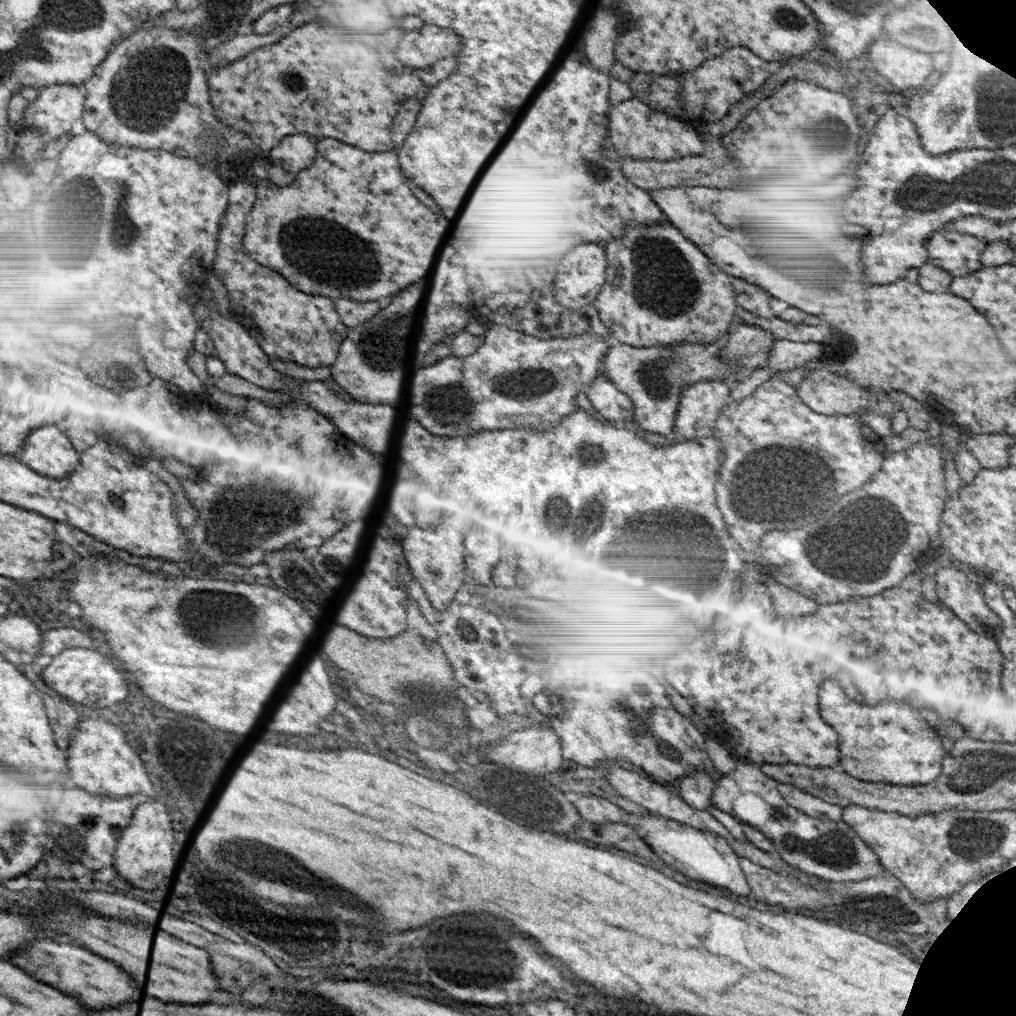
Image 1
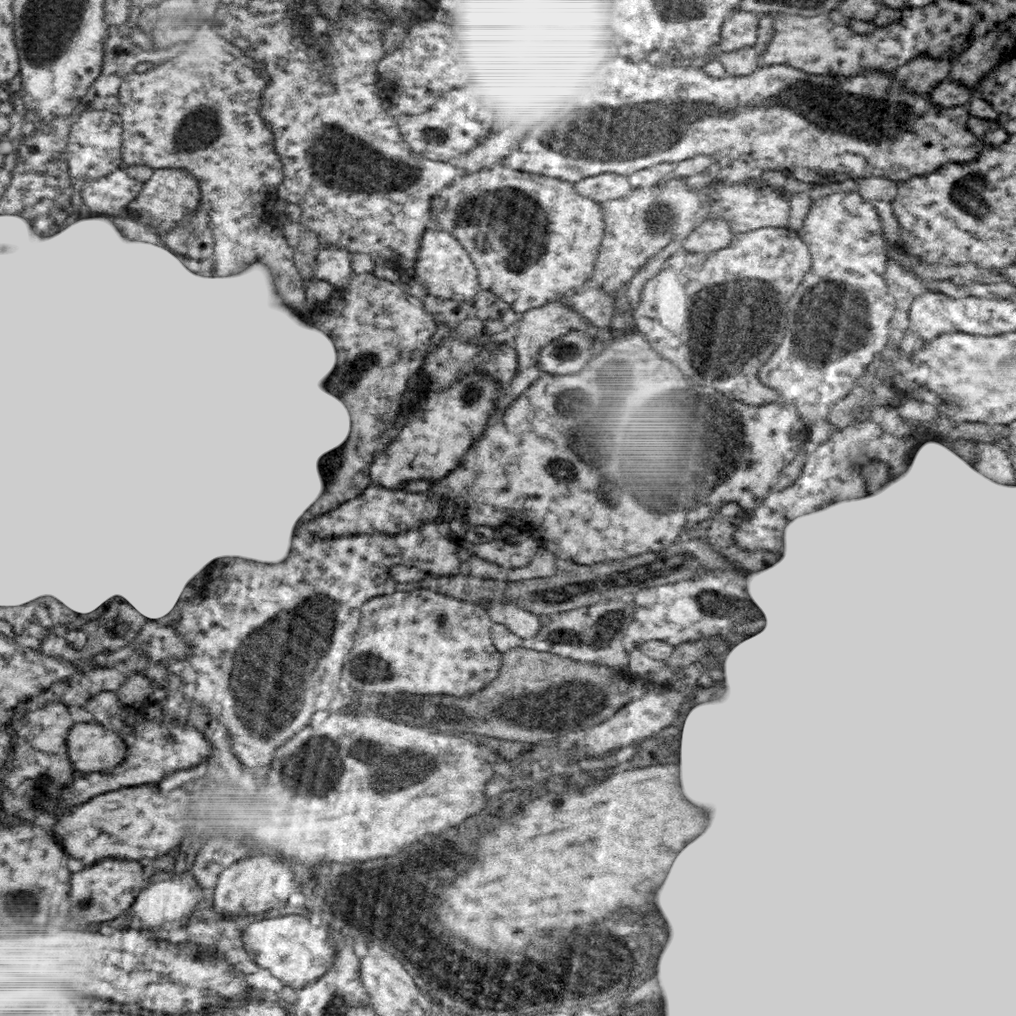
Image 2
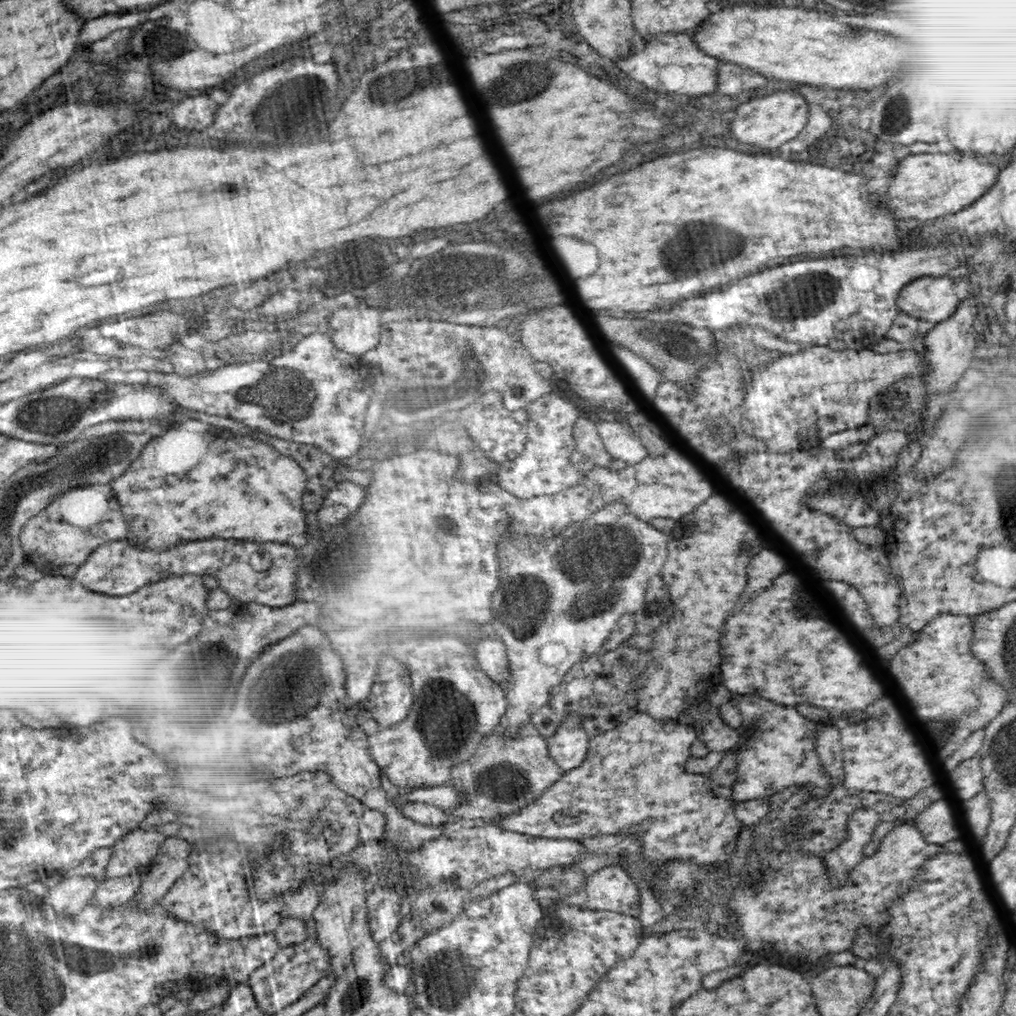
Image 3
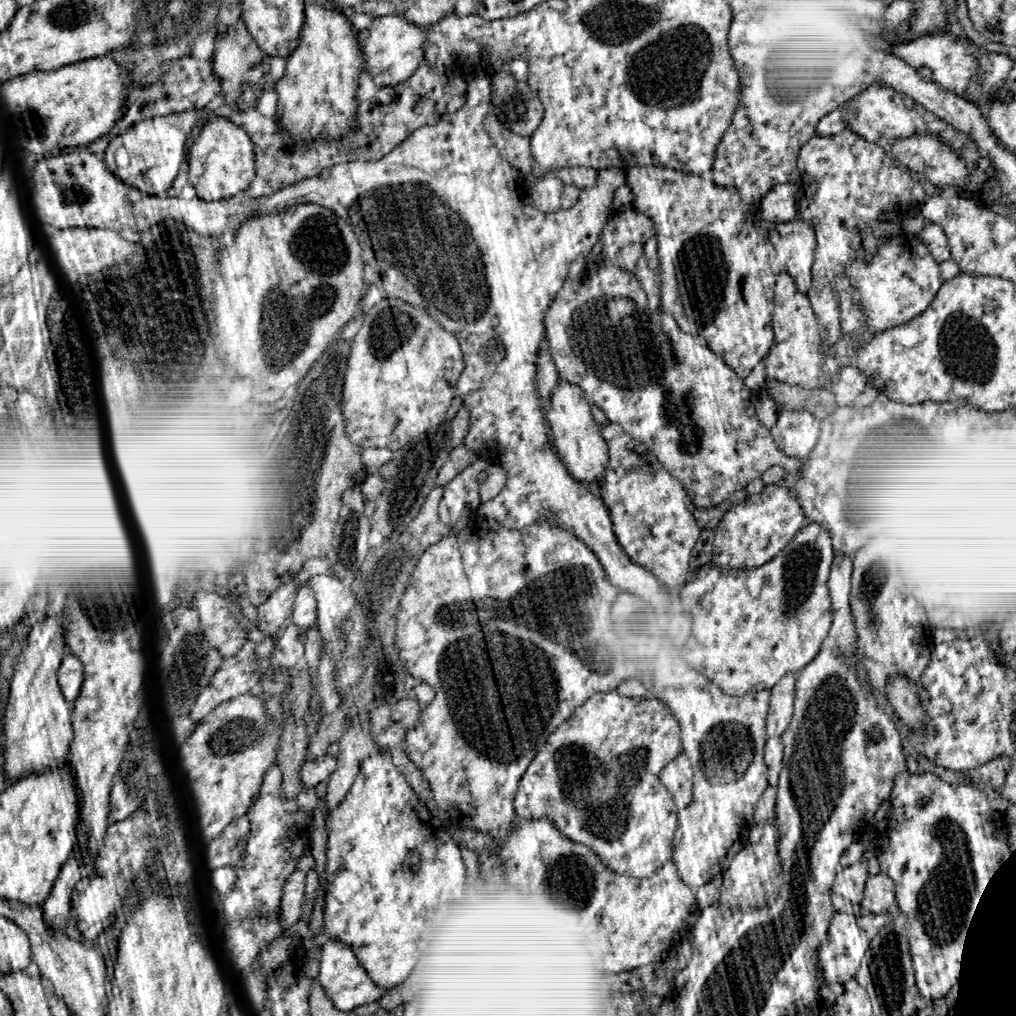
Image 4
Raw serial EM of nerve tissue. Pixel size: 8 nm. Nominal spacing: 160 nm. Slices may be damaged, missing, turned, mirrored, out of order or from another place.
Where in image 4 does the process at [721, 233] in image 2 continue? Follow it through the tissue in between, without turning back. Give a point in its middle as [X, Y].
[678, 776]

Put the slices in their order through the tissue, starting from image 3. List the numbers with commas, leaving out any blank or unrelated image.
3, 1, 2, 4

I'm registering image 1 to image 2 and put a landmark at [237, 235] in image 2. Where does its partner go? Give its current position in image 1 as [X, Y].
[448, 129]

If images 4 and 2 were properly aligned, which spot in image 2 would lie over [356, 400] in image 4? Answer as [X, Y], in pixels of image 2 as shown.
[449, 677]

